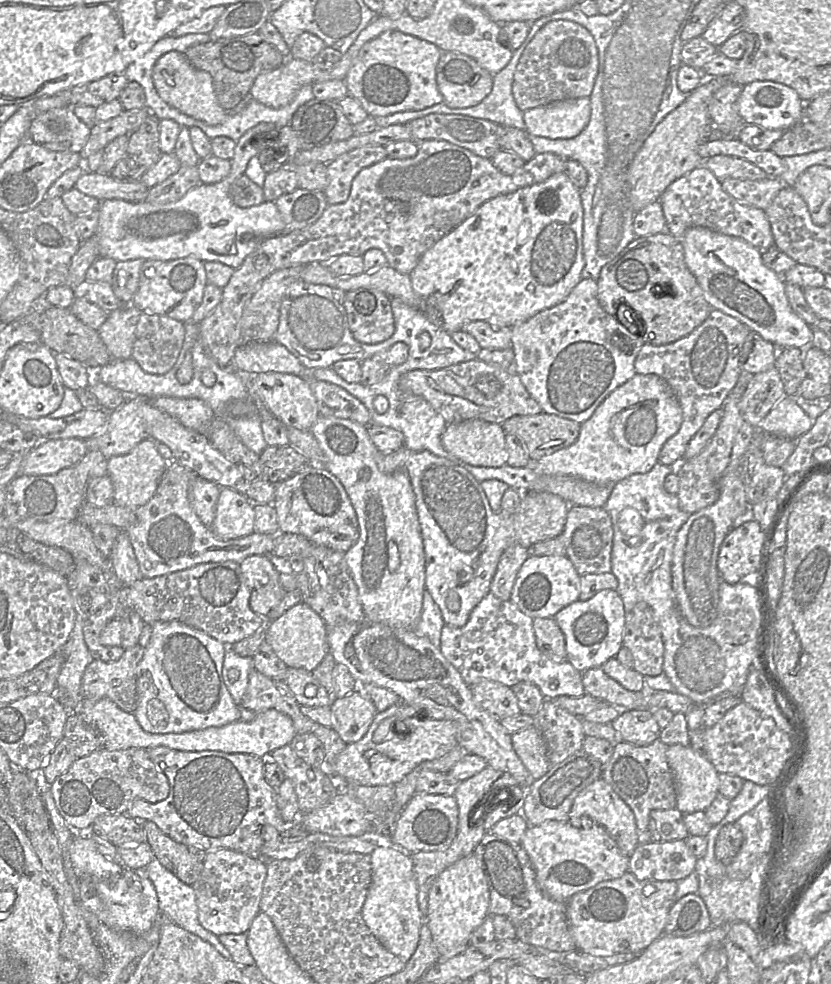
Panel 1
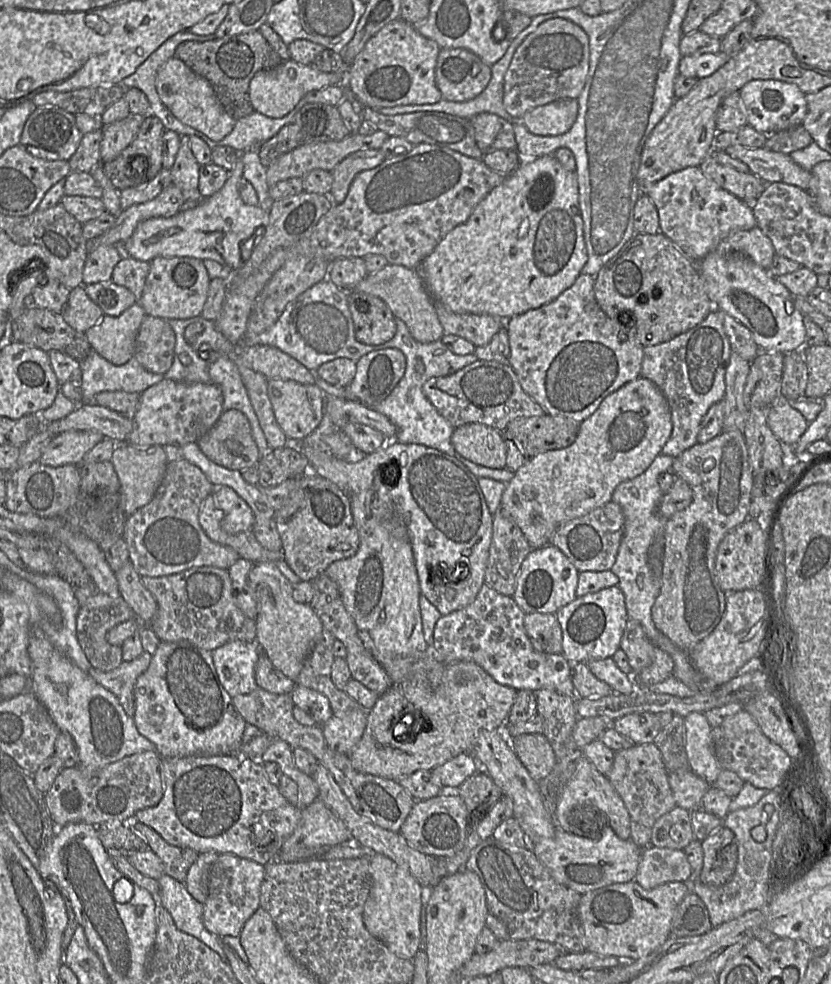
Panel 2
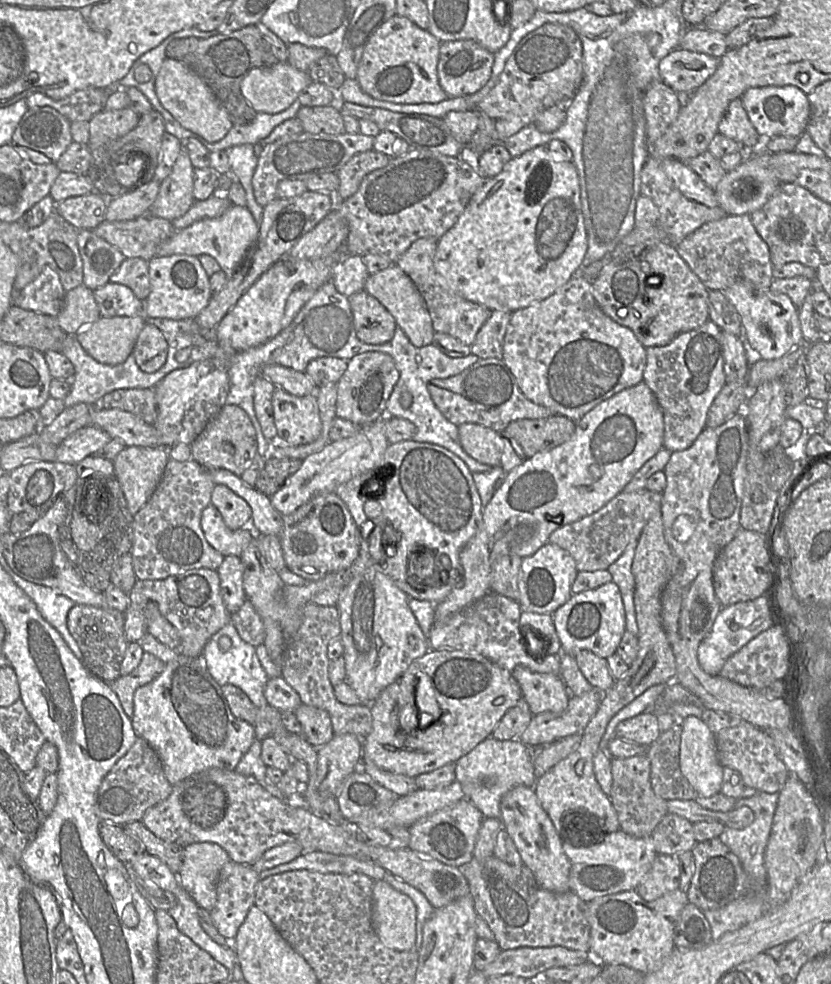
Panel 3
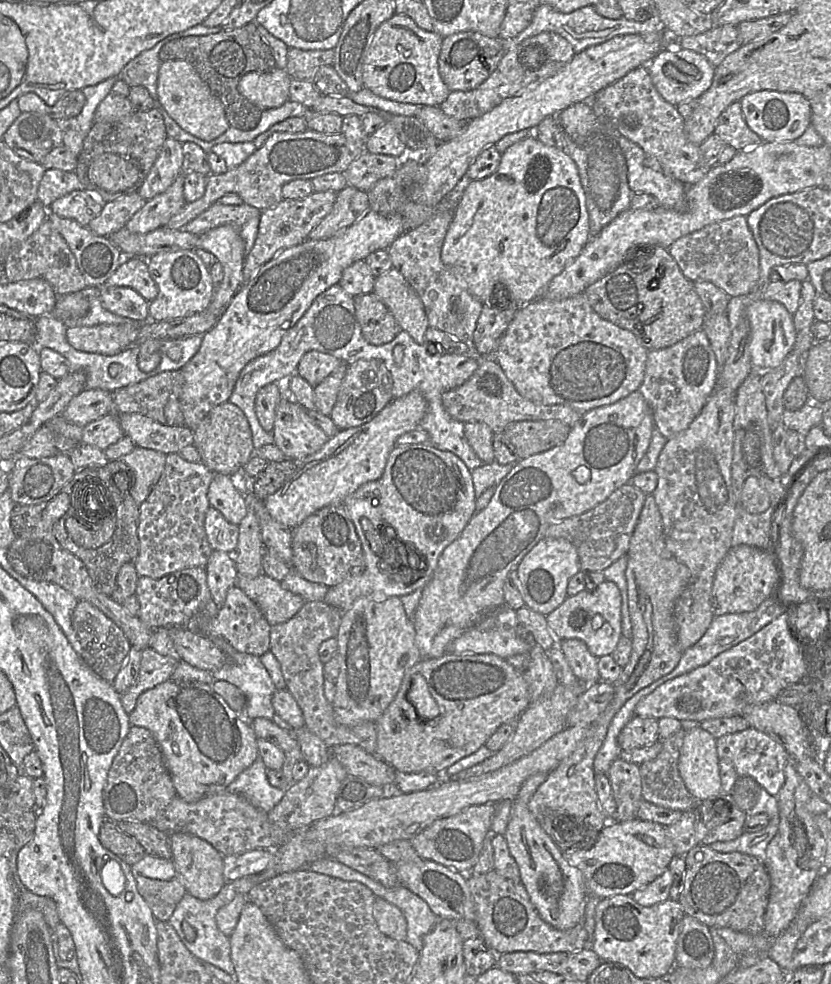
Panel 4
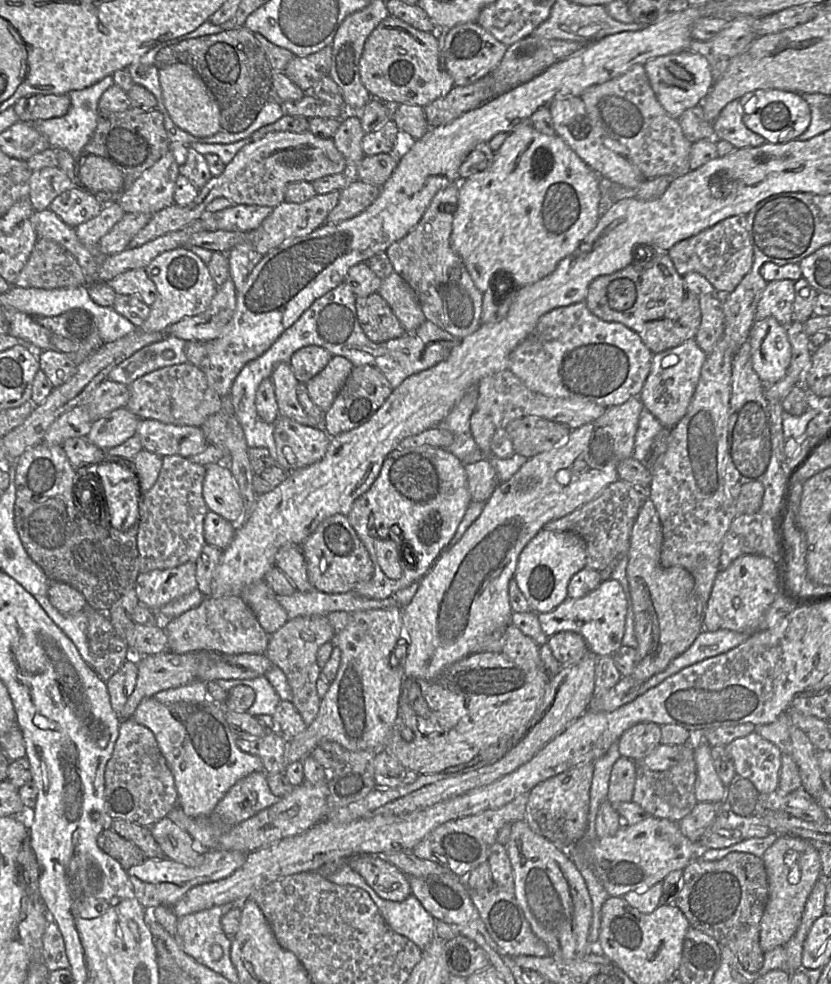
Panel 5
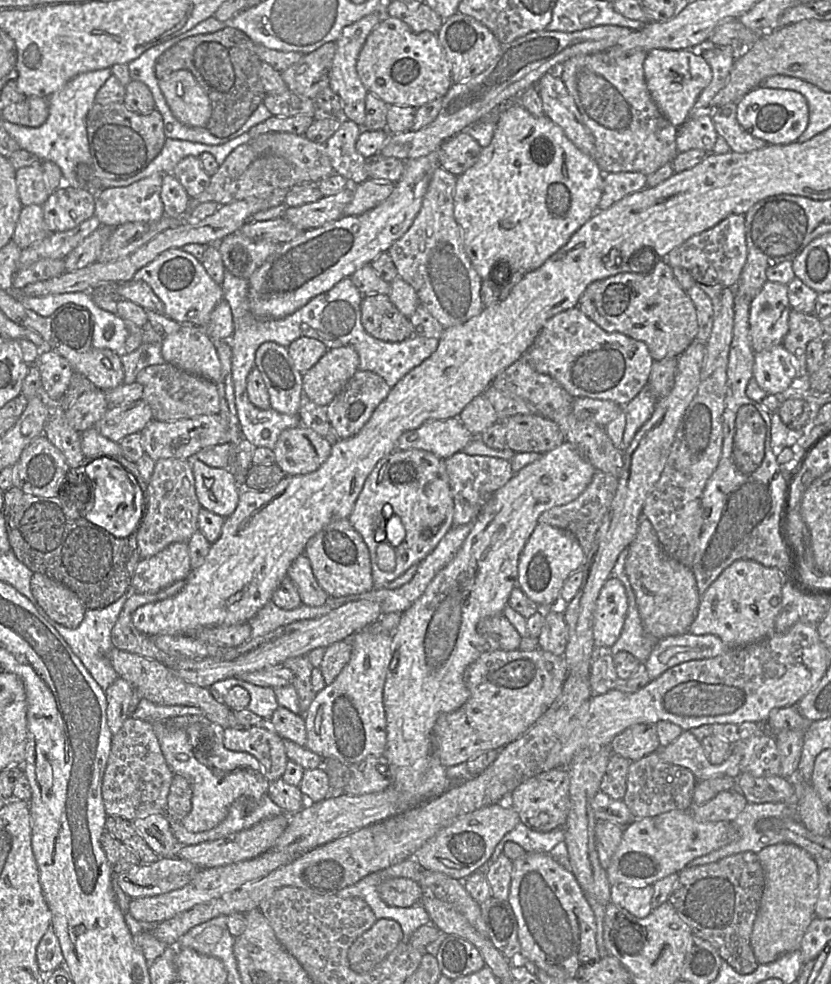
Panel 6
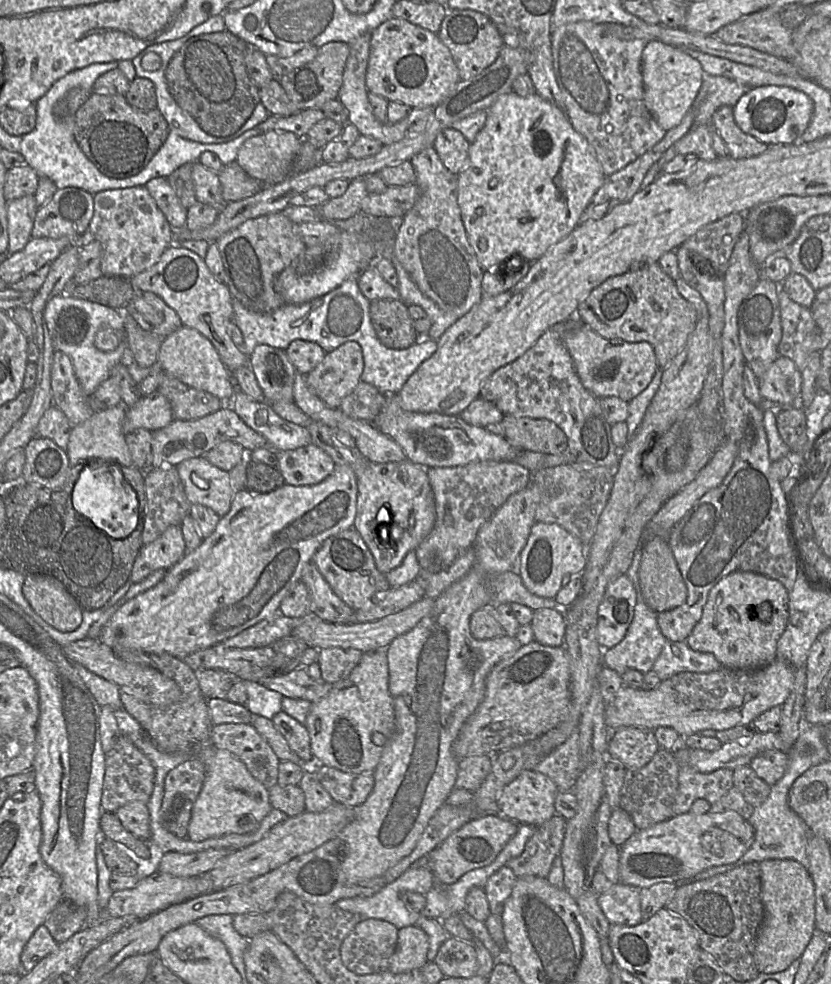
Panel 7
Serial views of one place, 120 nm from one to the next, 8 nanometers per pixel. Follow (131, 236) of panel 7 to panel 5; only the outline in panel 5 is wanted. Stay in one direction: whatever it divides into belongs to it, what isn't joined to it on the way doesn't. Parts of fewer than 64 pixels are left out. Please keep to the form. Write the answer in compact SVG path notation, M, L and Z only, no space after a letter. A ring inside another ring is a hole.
M172 150L145 170L117 199L126 214L154 213L174 203L176 180L179 176L177 156Z

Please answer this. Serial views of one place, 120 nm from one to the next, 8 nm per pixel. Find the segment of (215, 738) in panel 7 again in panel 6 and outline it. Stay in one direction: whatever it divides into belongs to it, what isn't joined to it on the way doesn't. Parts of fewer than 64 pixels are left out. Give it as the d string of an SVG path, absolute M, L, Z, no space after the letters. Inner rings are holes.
M270 726L226 728L223 730L223 745L229 750L255 757L269 782L281 779L289 760L284 739Z

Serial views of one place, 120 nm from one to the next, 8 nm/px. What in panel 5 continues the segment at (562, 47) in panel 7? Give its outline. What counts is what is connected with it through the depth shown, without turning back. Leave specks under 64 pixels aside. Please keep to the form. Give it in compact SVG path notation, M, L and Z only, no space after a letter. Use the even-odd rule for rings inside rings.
M634 65L616 78L590 86L579 97L589 117L627 148L631 163L645 179L659 176L677 178L691 171L693 144L683 134L677 119L672 118L658 102L644 65Z

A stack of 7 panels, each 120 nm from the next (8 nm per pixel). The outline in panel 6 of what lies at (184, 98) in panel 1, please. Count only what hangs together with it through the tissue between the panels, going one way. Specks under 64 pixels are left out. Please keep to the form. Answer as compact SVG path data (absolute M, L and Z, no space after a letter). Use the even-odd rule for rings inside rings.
M188 70L159 80L159 87L175 118L191 127L206 127L212 113L210 99Z

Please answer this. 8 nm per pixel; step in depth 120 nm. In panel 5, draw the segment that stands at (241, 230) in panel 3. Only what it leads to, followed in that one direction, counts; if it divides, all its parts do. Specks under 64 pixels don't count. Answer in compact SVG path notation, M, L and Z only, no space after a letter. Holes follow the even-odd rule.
M229 277L217 290L208 308L201 314L185 317L167 329L167 335L172 335L185 341L208 342L220 337L232 320L237 306L237 290Z

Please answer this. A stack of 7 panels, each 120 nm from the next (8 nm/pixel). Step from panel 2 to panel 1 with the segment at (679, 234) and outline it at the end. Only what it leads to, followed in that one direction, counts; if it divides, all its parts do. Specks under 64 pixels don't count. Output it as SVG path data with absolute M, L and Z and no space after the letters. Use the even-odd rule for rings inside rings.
M703 165L672 182L661 195L659 203L665 217L666 231L678 239L691 227L705 227L742 238L761 251L775 246L765 211L731 196L723 189L721 181Z

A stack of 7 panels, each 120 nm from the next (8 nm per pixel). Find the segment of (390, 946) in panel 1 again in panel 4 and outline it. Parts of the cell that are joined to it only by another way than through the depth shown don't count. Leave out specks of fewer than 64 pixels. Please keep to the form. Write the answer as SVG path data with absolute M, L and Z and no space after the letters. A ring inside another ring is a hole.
M375 897L373 916L379 930L387 937L406 941L407 922L401 910L381 897Z

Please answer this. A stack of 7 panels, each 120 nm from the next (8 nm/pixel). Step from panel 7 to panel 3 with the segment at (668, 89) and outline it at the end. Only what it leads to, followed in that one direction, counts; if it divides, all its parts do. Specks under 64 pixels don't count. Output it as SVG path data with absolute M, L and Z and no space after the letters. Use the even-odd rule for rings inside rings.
M677 48L659 62L660 80L677 92L694 92L716 71L719 59Z

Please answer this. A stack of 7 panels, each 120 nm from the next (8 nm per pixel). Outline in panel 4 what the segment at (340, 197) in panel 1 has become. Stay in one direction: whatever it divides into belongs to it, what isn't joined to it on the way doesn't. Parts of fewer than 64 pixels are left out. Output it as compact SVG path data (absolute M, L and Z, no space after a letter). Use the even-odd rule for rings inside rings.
M365 151L344 172L348 185L368 191L379 180L391 176L398 168L396 157Z

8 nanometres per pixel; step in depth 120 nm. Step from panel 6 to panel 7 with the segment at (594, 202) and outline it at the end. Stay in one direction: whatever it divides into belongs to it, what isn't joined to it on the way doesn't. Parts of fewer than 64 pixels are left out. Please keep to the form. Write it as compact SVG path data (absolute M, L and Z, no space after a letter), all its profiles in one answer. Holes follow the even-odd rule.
M510 91L501 95L486 112L485 125L470 144L467 164L457 176L457 203L468 241L474 250L476 258L484 271L490 271L505 265L507 263L506 260L514 255L519 255L533 263L541 258L550 246L568 236L578 226L580 216L590 204L593 196L604 184L606 175L595 155L594 149L585 137L573 128L565 113L536 94L536 92L522 97Z

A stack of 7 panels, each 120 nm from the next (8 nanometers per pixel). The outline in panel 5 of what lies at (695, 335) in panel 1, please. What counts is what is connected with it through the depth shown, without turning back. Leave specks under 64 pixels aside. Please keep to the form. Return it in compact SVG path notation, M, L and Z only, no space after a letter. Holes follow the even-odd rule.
M694 338L652 355L651 369L638 397L663 428L672 429L686 414L706 357Z

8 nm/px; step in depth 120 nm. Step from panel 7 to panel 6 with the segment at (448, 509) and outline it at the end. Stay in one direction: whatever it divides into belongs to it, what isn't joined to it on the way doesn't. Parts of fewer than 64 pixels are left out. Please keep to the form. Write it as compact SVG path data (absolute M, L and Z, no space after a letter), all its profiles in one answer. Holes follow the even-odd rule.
M458 452L444 460L454 502L453 526L473 522L490 497L513 476L510 461Z

